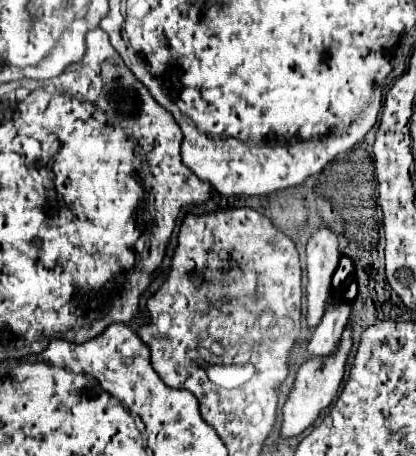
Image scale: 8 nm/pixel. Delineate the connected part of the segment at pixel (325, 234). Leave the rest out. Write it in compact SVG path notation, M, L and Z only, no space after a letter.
M320 228L308 240L306 246L308 256L308 284L306 284L306 298L308 298L308 336L310 342L314 328L322 320L326 300L330 298L330 280L338 268L340 252L338 252L338 238L328 228Z

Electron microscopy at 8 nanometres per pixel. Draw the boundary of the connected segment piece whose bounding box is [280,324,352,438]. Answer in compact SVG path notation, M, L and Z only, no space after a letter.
M348 324L348 326L346 326L346 332L342 334L342 344L338 346L338 352L336 352L330 360L326 360L326 362L310 360L310 362L306 362L306 364L302 364L302 366L298 368L294 388L290 390L288 400L286 400L284 408L282 408L282 416L284 416L282 428L280 428L280 436L282 436L282 438L300 436L308 426L312 426L312 424L318 420L318 416L322 414L322 410L326 410L326 408L332 404L332 400L334 400L334 396L336 396L336 392L338 392L340 380L342 380L342 376L344 376L346 356L348 356L350 348L352 348L350 336L352 336L352 326Z

